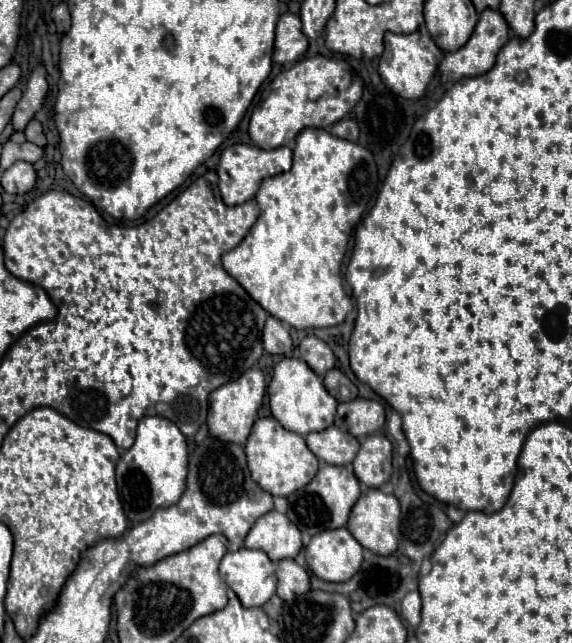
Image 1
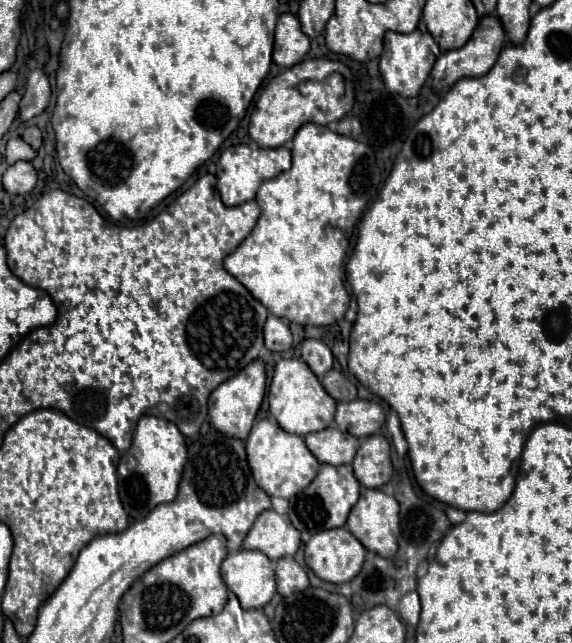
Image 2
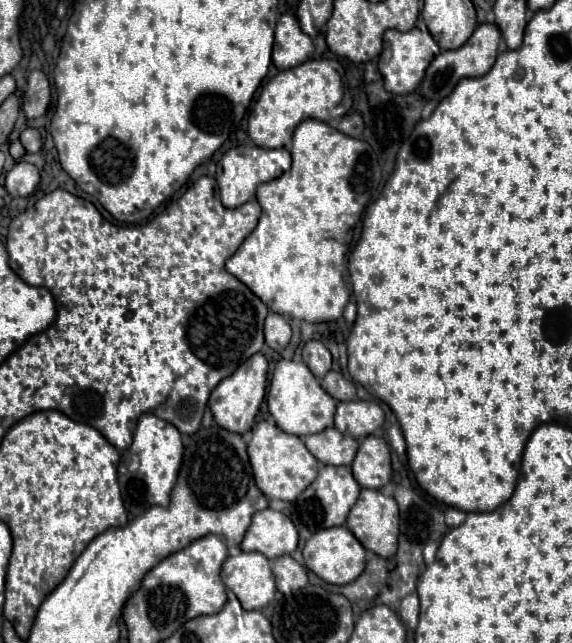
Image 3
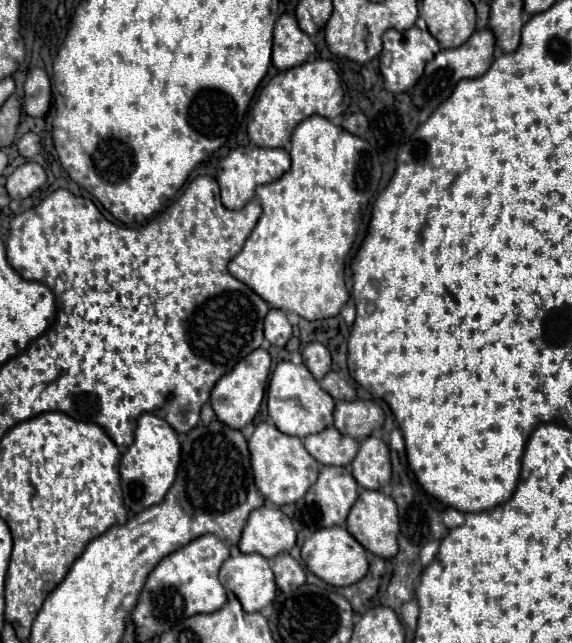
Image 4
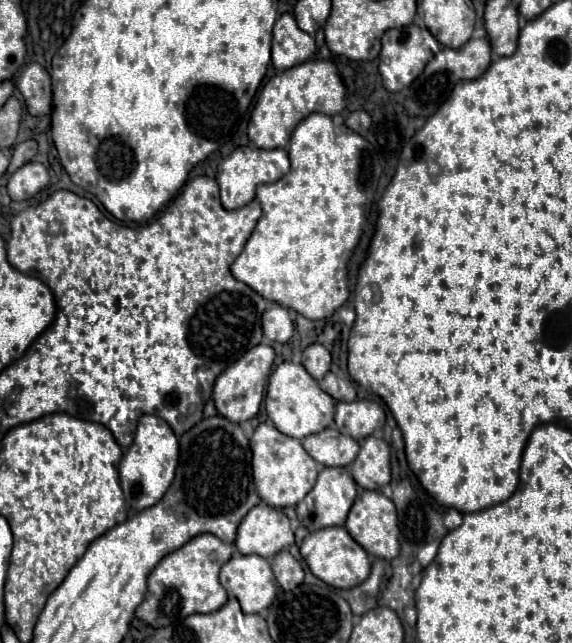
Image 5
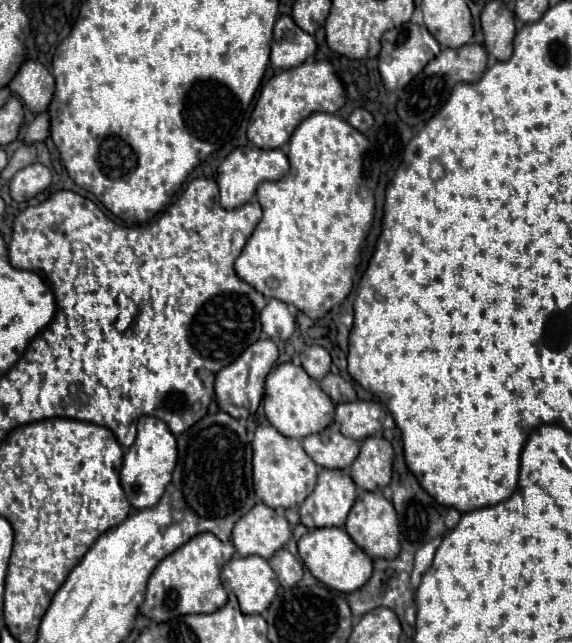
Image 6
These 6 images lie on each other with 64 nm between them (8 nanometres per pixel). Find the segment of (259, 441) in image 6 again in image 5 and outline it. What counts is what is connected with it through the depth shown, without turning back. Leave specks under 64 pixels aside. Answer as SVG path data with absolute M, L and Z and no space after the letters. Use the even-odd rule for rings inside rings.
M264 422L254 430L254 436L250 438L250 448L252 448L254 484L258 496L264 502L268 502L274 508L296 506L312 490L312 484L316 482L318 476L318 464L304 450L300 440L286 436L278 432L276 426L272 426L270 422Z

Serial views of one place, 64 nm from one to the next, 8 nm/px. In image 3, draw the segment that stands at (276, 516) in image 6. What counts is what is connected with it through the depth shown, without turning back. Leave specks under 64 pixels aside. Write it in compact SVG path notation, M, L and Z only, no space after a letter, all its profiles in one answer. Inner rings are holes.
M272 508L256 512L242 540L244 552L264 552L270 560L292 554L298 546L298 532L292 520Z

